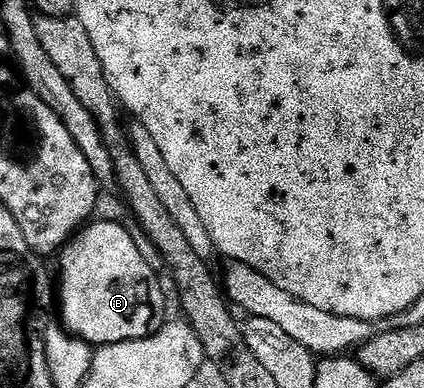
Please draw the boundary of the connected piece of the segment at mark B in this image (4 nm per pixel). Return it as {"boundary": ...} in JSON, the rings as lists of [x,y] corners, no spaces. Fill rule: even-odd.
{"boundary":[[[92,220],[63,246],[57,273],[57,309],[63,312],[62,328],[92,347],[140,341],[162,329],[167,317],[167,301],[163,298],[160,274],[141,255],[133,241],[131,229],[115,221]]]}

